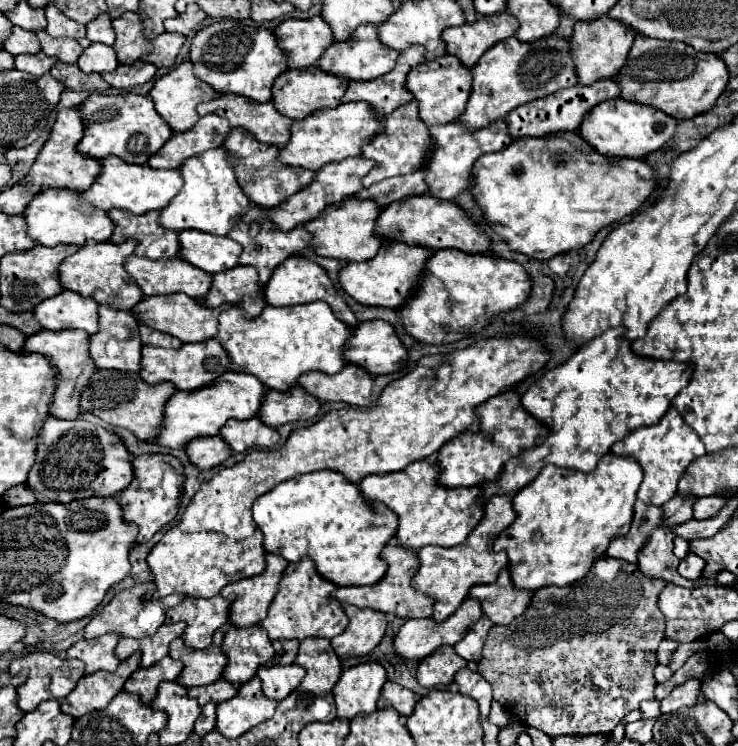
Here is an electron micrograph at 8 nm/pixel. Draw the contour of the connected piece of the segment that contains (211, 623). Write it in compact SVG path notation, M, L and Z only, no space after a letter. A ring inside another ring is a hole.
M222 595L210 599L186 597L178 607L166 613L166 623L186 621L184 641L188 647L208 647L212 645L212 635L216 629L228 623L228 611L232 601Z

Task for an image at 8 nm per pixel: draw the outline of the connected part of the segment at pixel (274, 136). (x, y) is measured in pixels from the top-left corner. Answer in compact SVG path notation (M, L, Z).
M218 95L208 103L200 103L198 115L216 113L228 119L230 127L242 127L250 131L260 143L282 147L290 139L292 121L280 115L272 101L256 103L240 95Z

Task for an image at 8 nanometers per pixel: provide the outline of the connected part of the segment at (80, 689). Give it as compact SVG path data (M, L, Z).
M140 653L124 659L114 673L110 671L96 671L90 675L80 677L74 691L64 697L62 711L72 717L82 717L94 709L104 709L124 687L128 677L140 667Z

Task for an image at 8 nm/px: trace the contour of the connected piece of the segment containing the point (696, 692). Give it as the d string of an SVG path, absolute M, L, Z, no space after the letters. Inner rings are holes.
M696 677L674 687L668 697L662 699L662 713L672 713L680 707L696 705L700 697L700 687L702 687L702 681Z

